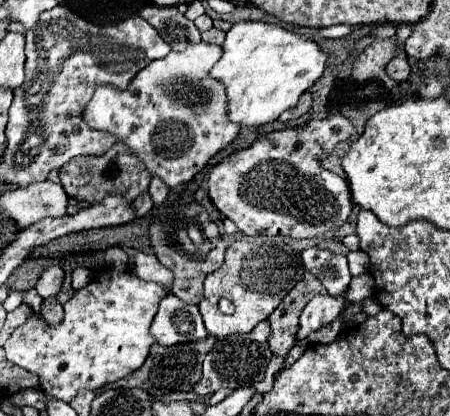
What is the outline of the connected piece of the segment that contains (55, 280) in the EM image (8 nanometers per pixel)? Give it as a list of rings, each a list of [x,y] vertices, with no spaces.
[[[52,265],[38,275],[36,291],[42,299],[46,299],[50,295],[58,295],[62,289],[62,281],[64,281],[64,271],[58,265]]]

